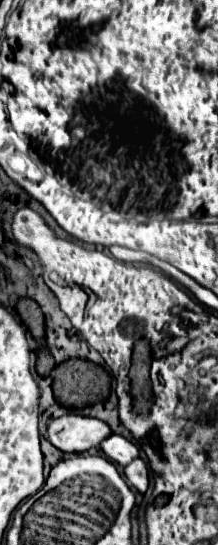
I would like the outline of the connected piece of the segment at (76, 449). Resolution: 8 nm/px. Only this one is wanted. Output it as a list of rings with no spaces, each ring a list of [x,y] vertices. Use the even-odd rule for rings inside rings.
[[[74,413],[58,417],[48,425],[48,441],[66,453],[84,453],[98,447],[98,443],[110,433],[112,431],[104,421]]]

